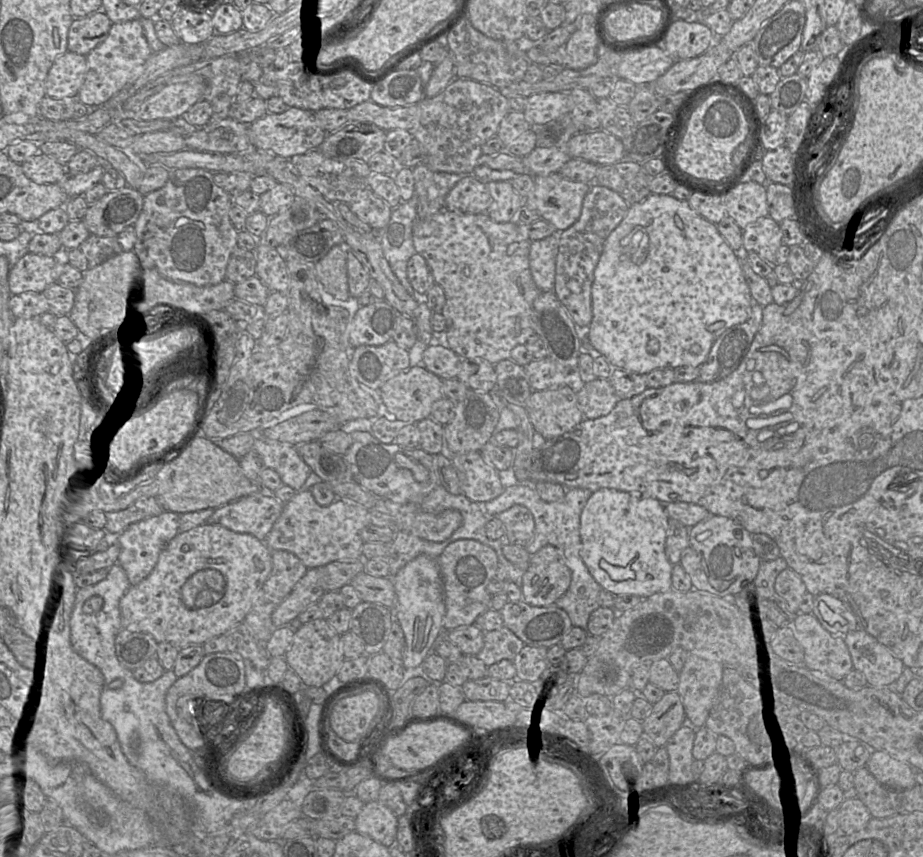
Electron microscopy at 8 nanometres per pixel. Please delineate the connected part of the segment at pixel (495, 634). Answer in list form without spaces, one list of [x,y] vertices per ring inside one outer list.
[[[501,627],[484,633],[483,648],[476,654],[487,667],[501,660],[513,660],[525,644],[511,630]]]

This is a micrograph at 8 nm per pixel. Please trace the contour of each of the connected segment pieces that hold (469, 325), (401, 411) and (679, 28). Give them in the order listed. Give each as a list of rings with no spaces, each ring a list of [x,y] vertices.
[[[446,208],[440,210],[430,217],[418,219],[413,228],[413,244],[417,254],[421,255],[434,279],[434,282],[441,287],[445,295],[445,304],[441,310],[441,315],[446,321],[446,330],[444,332],[433,333],[437,335],[439,344],[454,351],[459,357],[464,358],[482,358],[495,365],[501,360],[510,358],[511,350],[517,345],[525,344],[528,339],[535,334],[532,328],[533,303],[541,294],[541,290],[535,284],[530,270],[530,246],[532,241],[525,236],[525,226],[513,222],[496,222],[485,214],[469,214],[451,211]]]
[[[423,365],[411,366],[387,380],[379,389],[384,411],[392,418],[404,423],[418,423],[429,418],[434,404],[442,399],[442,379],[428,371]]]
[[[676,20],[662,47],[675,59],[691,59],[708,51],[721,38],[703,22]]]

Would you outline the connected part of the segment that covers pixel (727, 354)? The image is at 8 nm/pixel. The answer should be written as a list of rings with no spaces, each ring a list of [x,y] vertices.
[[[752,301],[749,318],[731,327],[714,342],[707,360],[698,368],[697,381],[710,383],[730,377],[745,359],[762,322],[763,307]]]

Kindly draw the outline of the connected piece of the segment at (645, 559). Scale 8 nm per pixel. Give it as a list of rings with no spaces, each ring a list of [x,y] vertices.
[[[615,489],[593,491],[580,518],[580,556],[608,593],[650,597],[672,590],[672,565],[665,553],[669,517],[665,504],[641,493]]]

